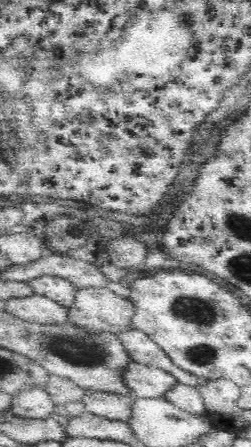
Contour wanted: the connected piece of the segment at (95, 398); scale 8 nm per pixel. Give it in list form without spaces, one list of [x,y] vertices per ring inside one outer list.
[[[103,391],[86,392],[81,399],[84,411],[107,419],[119,419],[128,422],[132,416],[133,400],[127,396]]]

